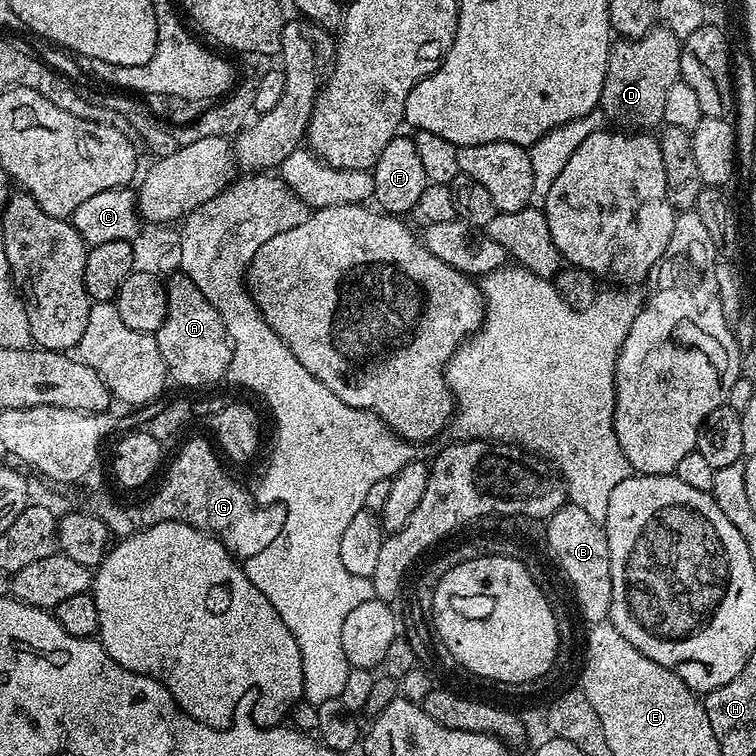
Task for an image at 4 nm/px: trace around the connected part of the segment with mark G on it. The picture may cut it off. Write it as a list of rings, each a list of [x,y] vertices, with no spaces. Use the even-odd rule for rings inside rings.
[[[211,439],[186,441],[177,450],[168,473],[167,468],[163,473],[160,489],[145,502],[140,516],[138,512],[138,520],[144,526],[177,520],[213,536],[233,556],[247,558],[266,550],[266,546],[282,534],[286,522],[284,505],[275,502],[256,505],[257,497],[252,497],[224,469],[219,459],[221,457]]]

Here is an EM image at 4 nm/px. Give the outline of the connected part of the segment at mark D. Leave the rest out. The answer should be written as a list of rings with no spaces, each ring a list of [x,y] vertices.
[[[657,26],[650,29],[647,34],[640,40],[626,40],[623,38],[617,39],[615,43],[609,47],[608,50],[608,69],[606,70],[606,82],[602,86],[602,94],[600,95],[600,102],[598,105],[599,111],[604,113],[605,121],[611,122],[612,120],[617,129],[620,130],[652,130],[663,121],[664,111],[666,110],[666,94],[670,90],[670,86],[674,86],[674,82],[680,79],[680,45],[681,40],[677,38],[670,29],[663,26]]]

